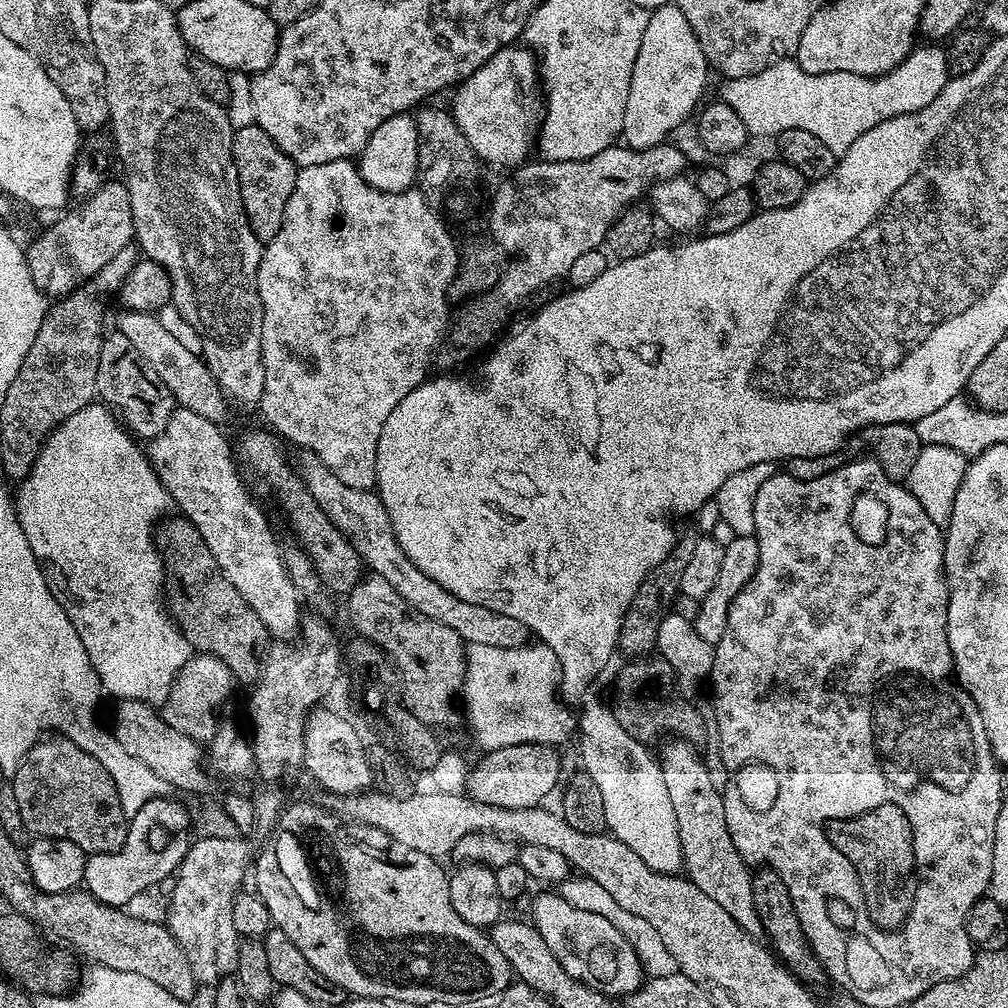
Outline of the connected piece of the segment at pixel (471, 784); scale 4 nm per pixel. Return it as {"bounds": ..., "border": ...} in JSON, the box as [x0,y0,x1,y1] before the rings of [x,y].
{"bounds":[466,744,561,808],"border":[[[519,744],[518,746],[502,746],[485,751],[484,756],[467,774],[466,792],[471,799],[498,806],[499,808],[534,808],[545,803],[544,799],[561,783],[560,756],[550,744]]]}

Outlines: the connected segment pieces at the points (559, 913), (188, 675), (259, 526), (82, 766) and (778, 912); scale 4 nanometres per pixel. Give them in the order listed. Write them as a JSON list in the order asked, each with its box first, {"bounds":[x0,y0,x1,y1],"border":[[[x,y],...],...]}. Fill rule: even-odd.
[{"bounds":[530,890,646,998],"border":[[[544,890],[532,908],[530,920],[536,925],[538,934],[542,934],[542,942],[550,946],[554,958],[562,962],[562,970],[592,991],[611,998],[625,998],[644,984],[646,973],[634,946],[630,946],[618,926],[602,918],[602,914],[578,910],[578,906],[570,906],[570,902],[555,891]]]},{"bounds":[162,654,234,742],"border":[[[196,654],[188,660],[178,674],[167,700],[162,705],[162,715],[171,728],[182,730],[190,738],[201,742],[211,741],[221,723],[220,707],[232,696],[234,679],[226,663],[216,656]]]},{"bounds":[146,407,302,642],"border":[[[177,407],[173,411],[170,422],[166,422],[166,430],[153,440],[147,441],[146,455],[158,474],[162,486],[166,486],[169,501],[180,507],[179,515],[188,520],[198,530],[201,541],[206,544],[214,556],[222,573],[230,578],[230,583],[242,594],[242,598],[250,604],[250,608],[265,623],[269,637],[280,642],[292,642],[297,639],[302,623],[300,616],[301,597],[294,582],[288,576],[284,564],[282,549],[276,545],[276,536],[264,517],[264,512],[248,497],[248,488],[236,469],[234,448],[228,445],[226,437],[220,433],[221,425],[210,418],[202,418],[193,411]]]},{"bounds":[10,738,130,852],"border":[[[44,738],[35,744],[22,758],[18,770],[10,778],[10,785],[14,790],[14,797],[18,800],[18,809],[21,810],[21,820],[25,829],[33,837],[48,837],[62,839],[80,846],[84,852],[118,852],[126,842],[128,822],[130,817],[125,814],[118,790],[112,776],[86,750],[82,750],[76,743],[67,738]]]},{"bounds":[752,867,825,986],"border":[[[761,867],[752,872],[752,893],[754,910],[760,919],[763,935],[768,935],[767,943],[776,959],[805,986],[825,983],[824,967],[821,966],[802,930],[802,922],[798,922],[798,910],[794,910],[794,902],[790,898],[790,890],[786,890],[786,882],[782,882],[782,878],[778,878],[778,874],[772,868]]]}]

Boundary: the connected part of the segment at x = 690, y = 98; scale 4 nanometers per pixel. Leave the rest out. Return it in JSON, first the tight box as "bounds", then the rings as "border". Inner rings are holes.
{"bounds":[624,2,710,151],"border":[[[666,2],[662,7],[653,9],[646,27],[648,32],[642,44],[642,52],[638,52],[637,56],[638,66],[634,66],[631,76],[634,84],[630,84],[632,87],[632,94],[628,94],[630,102],[626,102],[624,112],[626,134],[628,134],[624,144],[636,151],[644,151],[663,143],[689,115],[690,118],[695,113],[708,82],[708,72],[710,73],[709,62],[702,52],[697,35],[691,29],[690,22],[687,21],[681,8],[674,2]]]}

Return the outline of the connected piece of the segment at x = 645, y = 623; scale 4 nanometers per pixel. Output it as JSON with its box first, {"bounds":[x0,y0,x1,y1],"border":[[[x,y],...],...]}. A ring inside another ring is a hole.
{"bounds":[618,535,696,658],"border":[[[681,535],[670,554],[666,554],[664,561],[644,579],[642,586],[638,586],[638,594],[634,594],[632,604],[626,610],[620,631],[618,648],[625,657],[644,658],[648,651],[655,649],[659,623],[662,622],[666,610],[671,609],[672,599],[678,594],[682,570],[686,570],[686,565],[694,554],[696,541],[695,535]]]}

